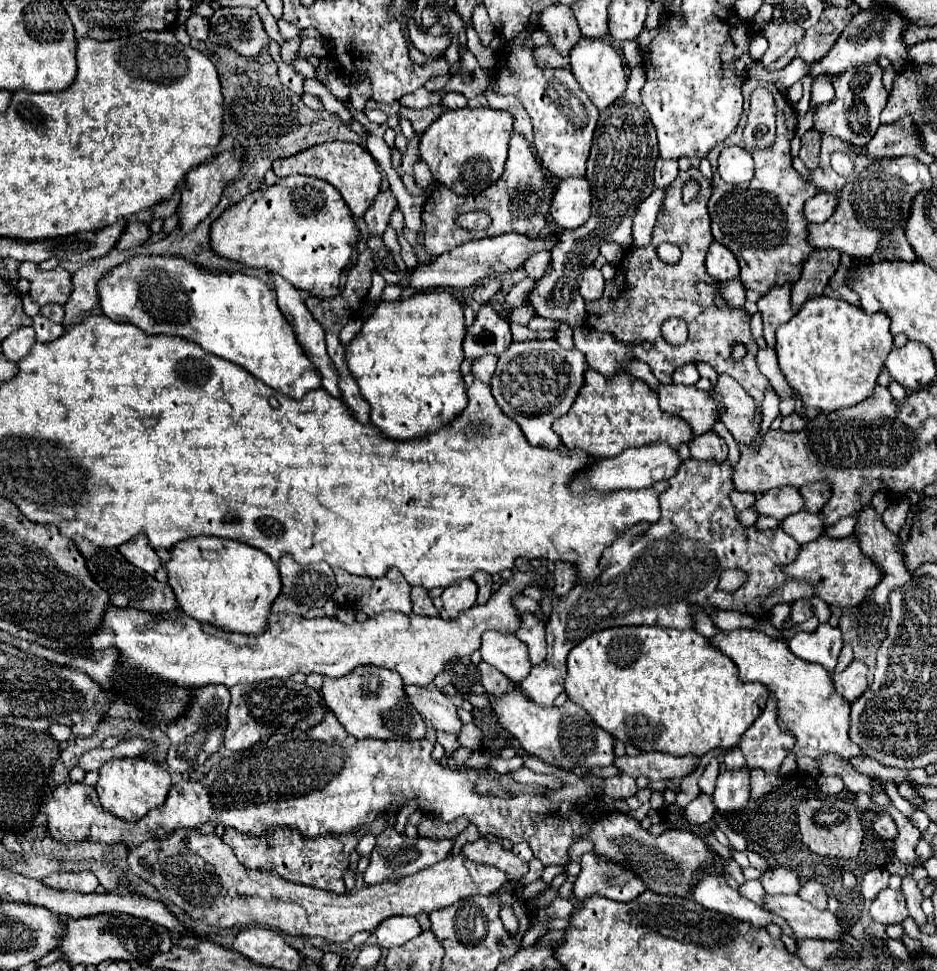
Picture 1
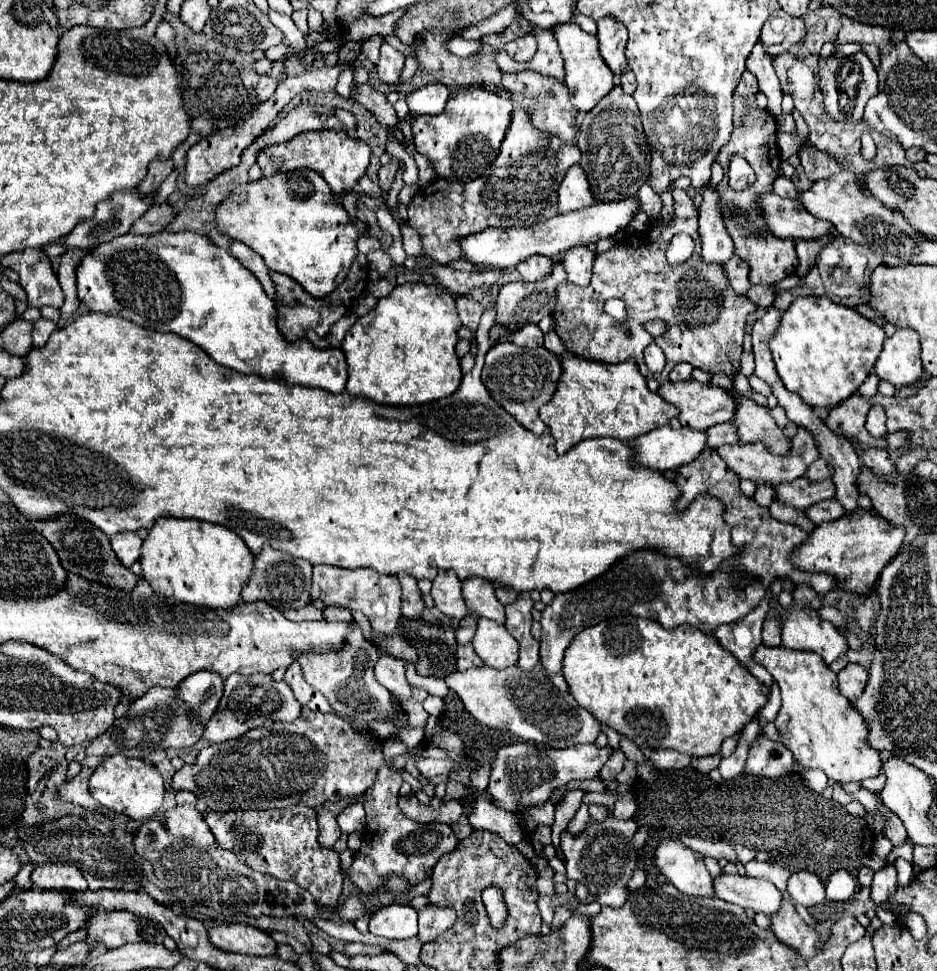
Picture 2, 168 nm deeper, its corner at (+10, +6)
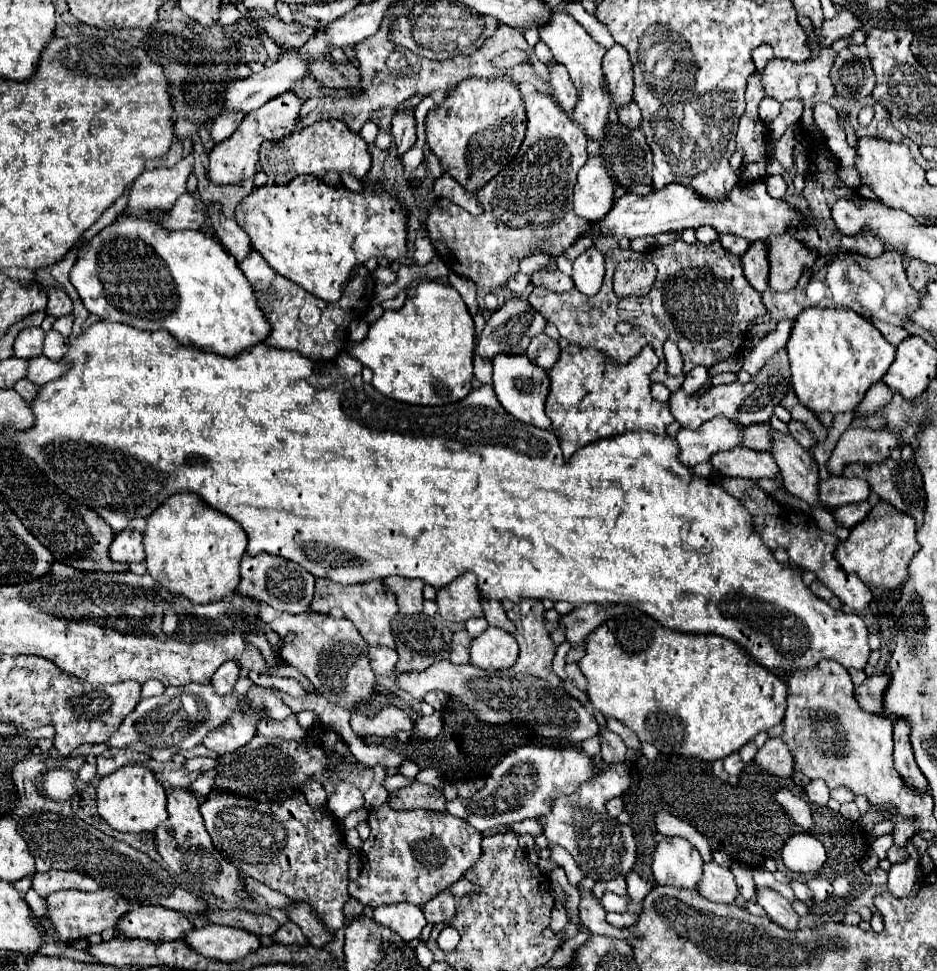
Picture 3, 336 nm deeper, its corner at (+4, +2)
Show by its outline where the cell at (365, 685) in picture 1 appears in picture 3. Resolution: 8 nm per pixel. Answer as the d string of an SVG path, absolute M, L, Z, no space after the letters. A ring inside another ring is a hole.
M260 605L258 617L262 617L262 621L266 621L266 625L270 625L270 629L274 629L278 635L286 635L290 631L296 633L294 641L280 649L282 659L300 669L310 679L316 693L326 697L330 703L352 711L356 705L376 695L376 675L370 667L368 655L370 645L366 639L362 639L360 631L352 621L336 619L316 611L292 615L270 609L270 605Z

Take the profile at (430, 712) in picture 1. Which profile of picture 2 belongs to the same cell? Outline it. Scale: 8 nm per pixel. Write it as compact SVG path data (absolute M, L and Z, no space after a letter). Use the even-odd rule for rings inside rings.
M380 655L380 659L374 665L374 675L380 685L384 685L392 695L408 699L412 695L412 689L404 675L404 663L396 657Z

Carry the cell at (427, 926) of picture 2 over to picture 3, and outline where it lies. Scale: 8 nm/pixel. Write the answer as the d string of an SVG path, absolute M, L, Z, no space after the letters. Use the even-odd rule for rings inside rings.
M448 891L438 893L424 905L424 915L430 925L452 921L456 917L456 897L450 895Z

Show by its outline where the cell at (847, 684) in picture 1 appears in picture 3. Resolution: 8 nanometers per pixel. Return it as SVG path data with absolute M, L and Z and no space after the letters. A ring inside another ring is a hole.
M870 675L864 679L862 685L858 685L854 689L854 697L858 701L858 705L864 711L870 713L880 713L882 711L882 693L888 685L888 677L886 675Z

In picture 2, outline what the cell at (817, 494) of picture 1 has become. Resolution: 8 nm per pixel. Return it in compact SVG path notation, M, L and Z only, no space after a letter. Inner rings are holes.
M822 457L816 459L816 461L808 467L806 477L808 477L810 481L822 481L822 479L828 479L828 477L830 477L830 465L828 465L828 461L824 461Z

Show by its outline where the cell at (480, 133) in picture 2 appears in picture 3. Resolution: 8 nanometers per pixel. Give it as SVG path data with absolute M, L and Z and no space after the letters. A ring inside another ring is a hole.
M466 79L462 85L456 85L446 95L446 103L440 103L426 117L426 143L430 151L440 159L442 169L456 179L466 191L478 189L494 173L508 163L510 157L518 151L522 137L526 133L526 111L518 87L506 79Z

